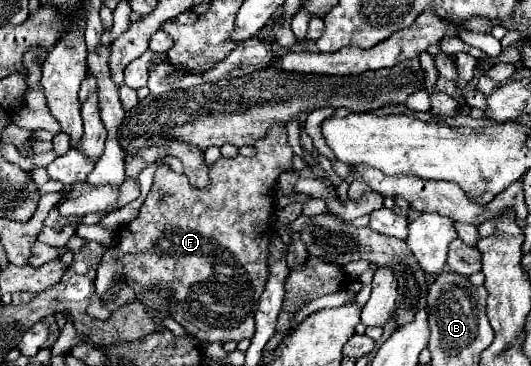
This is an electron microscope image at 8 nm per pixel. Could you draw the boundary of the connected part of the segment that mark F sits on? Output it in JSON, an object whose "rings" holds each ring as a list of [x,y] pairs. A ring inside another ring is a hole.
{"rings":[[[270,128],[264,140],[254,144],[256,156],[244,158],[218,158],[210,166],[210,186],[196,190],[190,186],[184,174],[176,174],[170,166],[158,166],[154,174],[152,190],[146,196],[140,214],[120,230],[120,242],[114,248],[106,248],[98,276],[96,292],[102,296],[114,286],[112,300],[118,294],[116,278],[130,284],[136,294],[144,288],[172,290],[172,318],[186,328],[188,334],[202,342],[240,342],[254,336],[254,312],[258,308],[258,298],[264,290],[268,278],[268,244],[270,244],[270,218],[274,212],[274,186],[282,170],[292,170],[292,148],[286,142],[286,128]]]}

